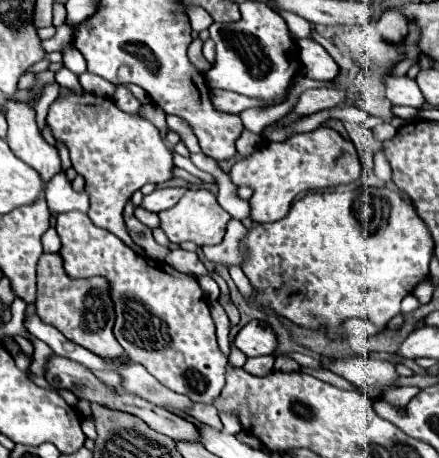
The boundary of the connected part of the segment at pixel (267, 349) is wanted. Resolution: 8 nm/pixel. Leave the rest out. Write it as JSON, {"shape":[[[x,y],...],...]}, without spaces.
{"shape":[[[252,321],[238,331],[238,335],[234,337],[234,345],[246,357],[272,355],[276,349],[276,337],[268,325],[262,325],[260,321]]]}

